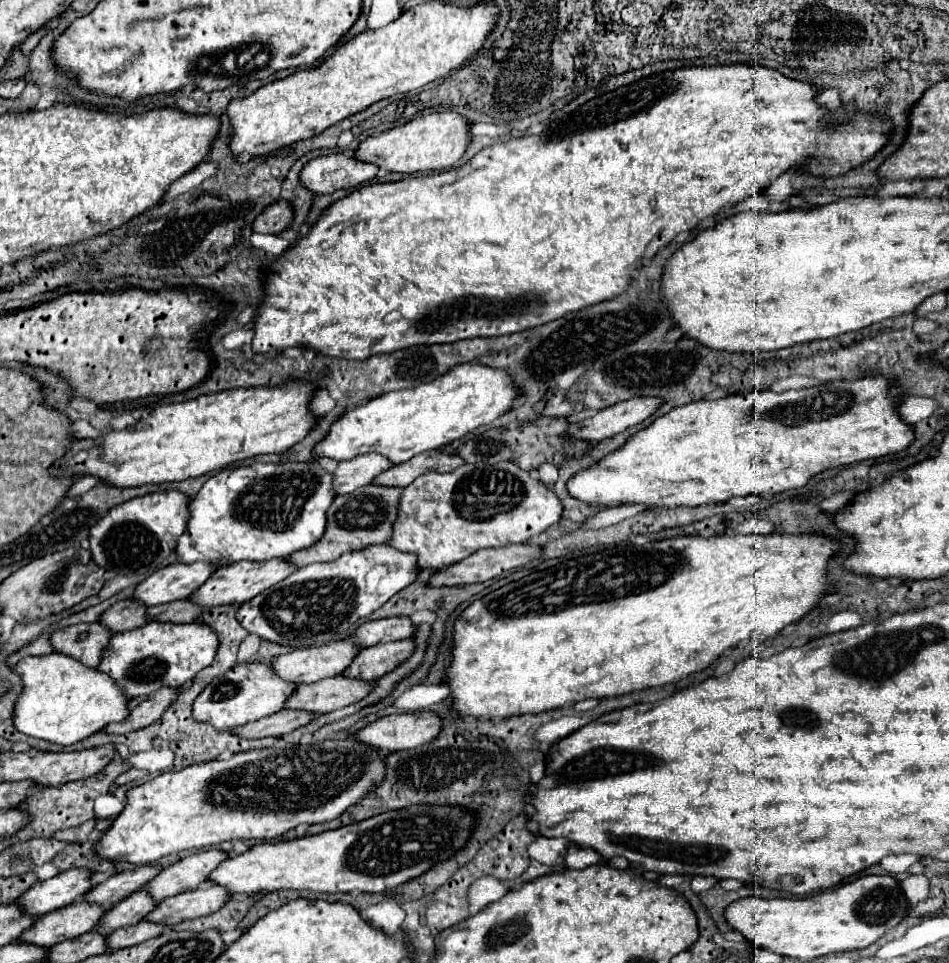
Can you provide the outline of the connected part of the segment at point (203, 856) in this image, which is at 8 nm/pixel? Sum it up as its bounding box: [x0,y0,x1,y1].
[144,850,226,902]

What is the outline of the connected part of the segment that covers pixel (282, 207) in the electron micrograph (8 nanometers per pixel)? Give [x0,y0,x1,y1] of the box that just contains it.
[254,200,292,234]

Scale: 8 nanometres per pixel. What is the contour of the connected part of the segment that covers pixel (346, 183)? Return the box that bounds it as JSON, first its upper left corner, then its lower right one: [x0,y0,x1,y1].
[300,154,378,194]

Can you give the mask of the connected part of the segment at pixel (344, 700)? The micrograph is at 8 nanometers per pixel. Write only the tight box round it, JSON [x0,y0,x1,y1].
[284,676,372,714]

